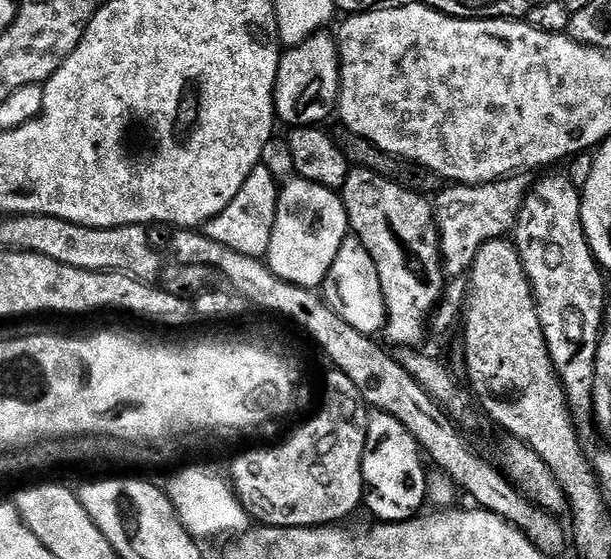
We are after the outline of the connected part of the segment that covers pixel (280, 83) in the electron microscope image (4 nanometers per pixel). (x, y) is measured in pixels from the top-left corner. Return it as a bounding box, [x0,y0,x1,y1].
[274,29,342,125]

